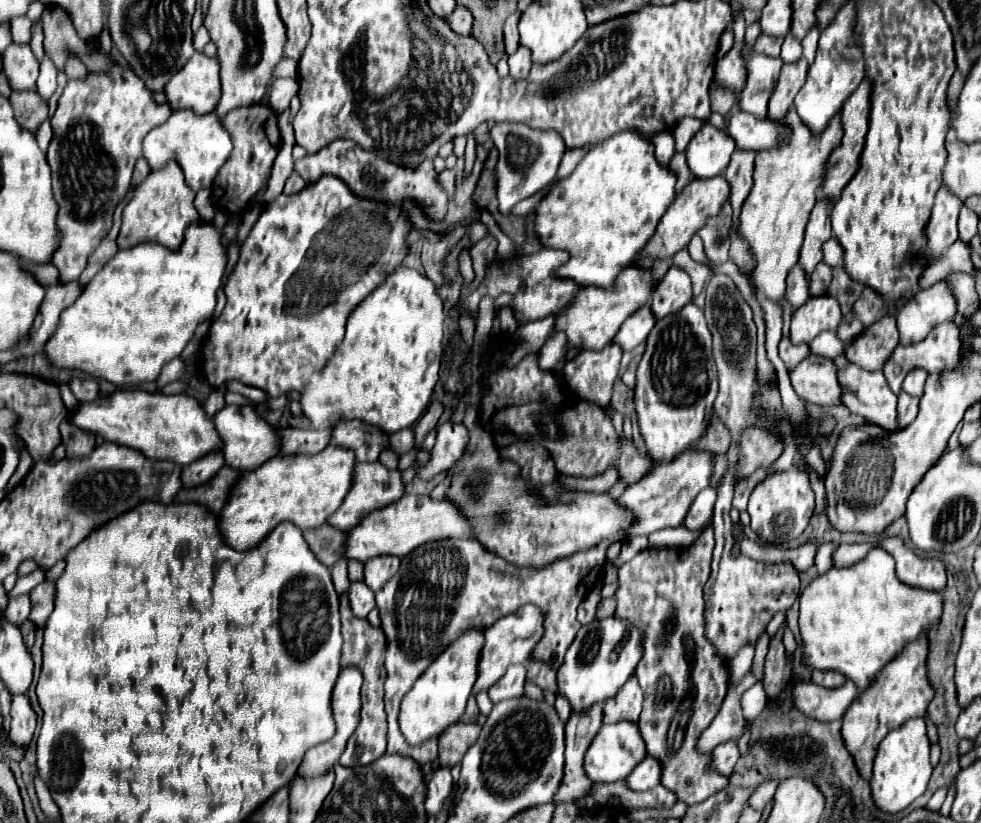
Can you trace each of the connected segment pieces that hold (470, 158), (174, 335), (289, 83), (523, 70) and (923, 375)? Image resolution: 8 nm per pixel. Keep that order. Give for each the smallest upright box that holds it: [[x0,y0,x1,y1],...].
[[464,133,475,177],[44,219,228,387],[270,78,298,111],[508,45,532,79],[902,369,928,397]]

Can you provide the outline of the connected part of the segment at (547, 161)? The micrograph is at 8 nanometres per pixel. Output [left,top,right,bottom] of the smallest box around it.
[490,123,566,215]

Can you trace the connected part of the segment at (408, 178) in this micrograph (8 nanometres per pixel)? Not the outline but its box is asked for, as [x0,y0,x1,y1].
[296,139,446,221]

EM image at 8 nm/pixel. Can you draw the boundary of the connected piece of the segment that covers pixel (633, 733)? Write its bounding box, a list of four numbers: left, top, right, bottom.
[584,721,646,781]

